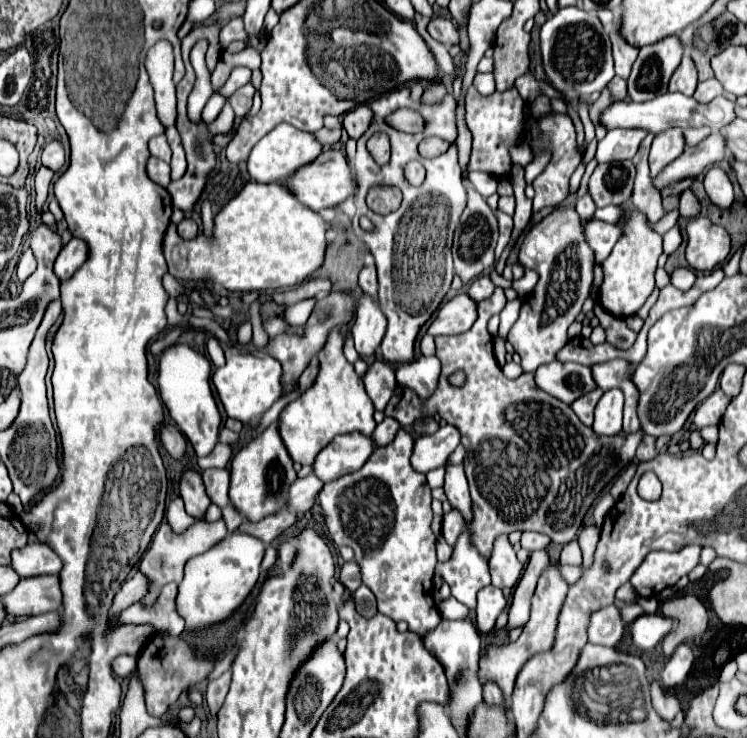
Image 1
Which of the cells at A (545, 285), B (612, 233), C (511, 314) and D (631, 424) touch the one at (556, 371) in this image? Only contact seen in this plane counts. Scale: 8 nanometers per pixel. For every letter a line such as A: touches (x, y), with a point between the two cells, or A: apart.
A: touches (545, 363)
B: apart
C: apart
D: touches (592, 377)

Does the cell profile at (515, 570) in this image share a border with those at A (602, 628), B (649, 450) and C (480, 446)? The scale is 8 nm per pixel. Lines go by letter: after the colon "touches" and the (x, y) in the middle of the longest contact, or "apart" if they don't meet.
A: apart
B: apart
C: touches (493, 546)

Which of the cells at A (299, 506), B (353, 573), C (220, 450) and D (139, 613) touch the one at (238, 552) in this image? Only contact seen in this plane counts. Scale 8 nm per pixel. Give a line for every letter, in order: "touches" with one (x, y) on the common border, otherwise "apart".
A: apart
B: apart
C: apart
D: touches (178, 610)

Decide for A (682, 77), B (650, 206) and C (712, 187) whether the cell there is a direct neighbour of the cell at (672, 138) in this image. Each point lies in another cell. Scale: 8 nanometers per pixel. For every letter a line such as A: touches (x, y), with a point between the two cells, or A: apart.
A: apart
B: touches (647, 159)
C: apart

